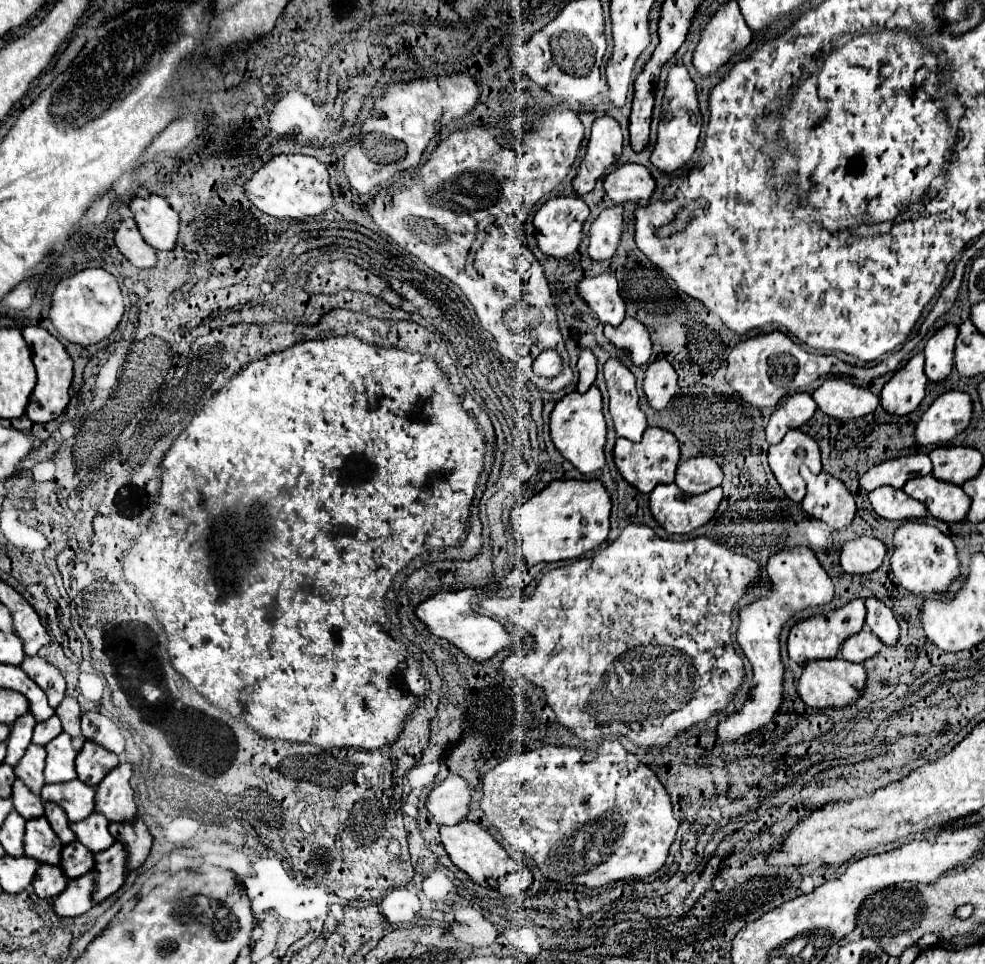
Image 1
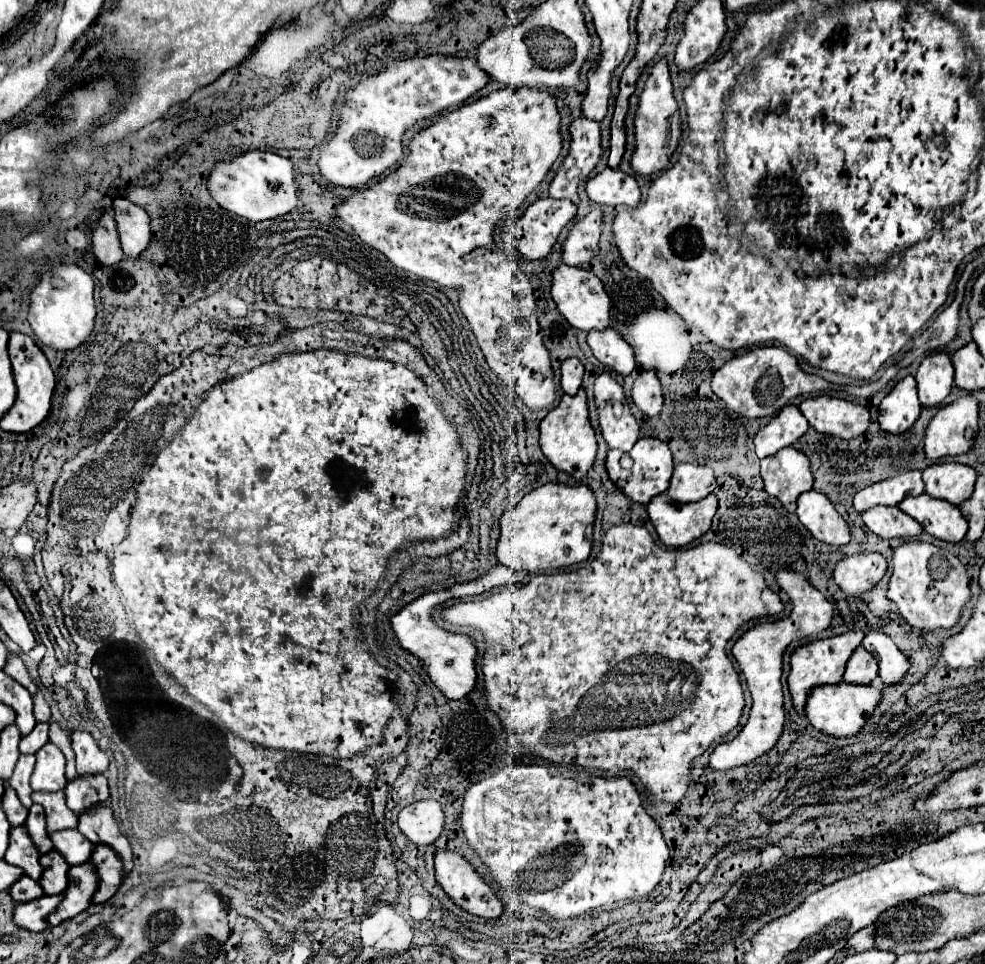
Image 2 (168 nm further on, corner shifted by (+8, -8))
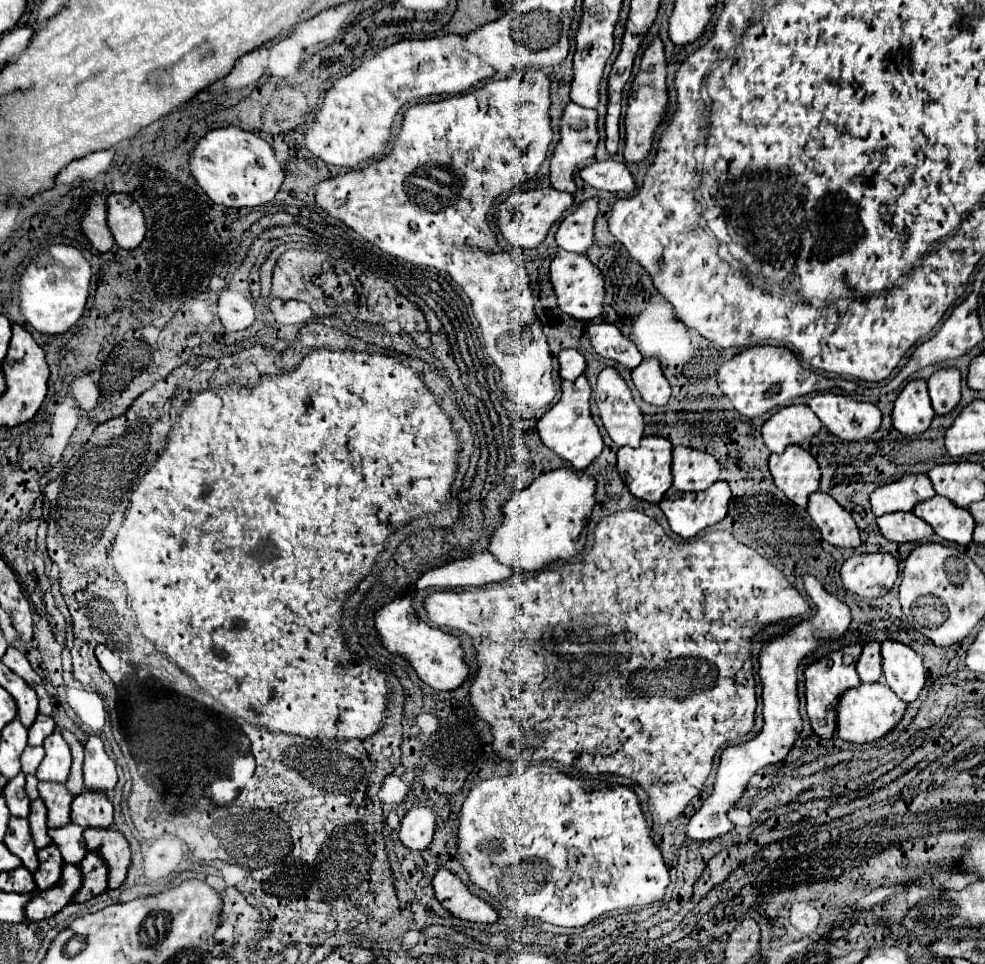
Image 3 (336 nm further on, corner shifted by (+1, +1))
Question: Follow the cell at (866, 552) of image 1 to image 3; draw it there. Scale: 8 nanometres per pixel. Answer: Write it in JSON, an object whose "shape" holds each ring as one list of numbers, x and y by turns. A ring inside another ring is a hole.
{"shape":[[889,552,853,554,841,566,841,580,861,598,879,598,893,586,897,570,897,560]]}

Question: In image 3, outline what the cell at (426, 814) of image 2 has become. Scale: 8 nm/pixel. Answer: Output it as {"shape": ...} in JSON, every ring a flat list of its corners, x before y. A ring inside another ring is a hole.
{"shape":[[411,806,401,820,399,838,407,848,423,850,431,844,435,832,435,812,429,806]]}

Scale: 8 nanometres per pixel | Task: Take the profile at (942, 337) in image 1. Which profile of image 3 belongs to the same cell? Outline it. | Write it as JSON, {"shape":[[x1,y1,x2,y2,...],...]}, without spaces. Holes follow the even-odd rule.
{"shape":[[941,368,929,378,929,396,935,414,951,412,961,400,961,374,957,368]]}

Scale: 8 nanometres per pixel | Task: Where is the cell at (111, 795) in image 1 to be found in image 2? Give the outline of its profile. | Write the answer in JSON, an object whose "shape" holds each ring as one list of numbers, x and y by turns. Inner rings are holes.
{"shape":[[102,803,100,807,84,813,76,827,94,845,110,845,114,853,124,861,124,877,132,871,132,849,128,839,120,833,112,809]]}

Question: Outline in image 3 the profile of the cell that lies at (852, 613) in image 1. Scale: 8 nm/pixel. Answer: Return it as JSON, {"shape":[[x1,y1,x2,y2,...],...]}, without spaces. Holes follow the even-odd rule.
{"shape":[[851,642,837,652,831,652,829,656,823,656,823,658,811,662,805,668,807,716,811,720,811,728,821,738,831,738,831,734,835,730,835,704,837,704,839,694,843,694,847,688,855,688,861,684,861,680,855,672,855,662,861,654,861,648,863,648,863,642]]}

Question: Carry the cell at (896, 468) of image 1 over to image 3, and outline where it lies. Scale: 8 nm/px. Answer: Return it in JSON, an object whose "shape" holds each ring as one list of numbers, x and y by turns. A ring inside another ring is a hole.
{"shape":[[907,474,895,482,879,486,871,494,871,510,875,516,897,510,913,510,917,502,929,500,933,496,935,490,927,474]]}

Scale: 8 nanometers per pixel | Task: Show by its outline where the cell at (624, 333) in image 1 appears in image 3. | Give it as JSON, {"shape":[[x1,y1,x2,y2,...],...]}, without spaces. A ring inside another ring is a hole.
{"shape":[[593,322,587,328,587,336,589,336,597,354,601,354,603,358,619,362,625,368,633,370,643,360,635,342,629,340,627,336,623,336,621,330,615,324,607,324,607,322,597,324,597,322]]}

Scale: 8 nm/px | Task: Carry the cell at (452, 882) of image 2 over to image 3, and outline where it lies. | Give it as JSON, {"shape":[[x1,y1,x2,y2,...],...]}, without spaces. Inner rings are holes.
{"shape":[[447,868,437,870,437,874,433,878,433,888,435,888,435,896,439,898,439,902,453,916,457,916,461,920,493,924,499,918,497,910,489,902,485,902,483,898,477,898,469,890,469,886]]}

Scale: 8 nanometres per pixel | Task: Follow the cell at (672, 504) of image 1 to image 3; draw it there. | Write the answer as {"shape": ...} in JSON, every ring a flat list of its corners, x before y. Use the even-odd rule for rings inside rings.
{"shape":[[719,480,713,486,709,486,703,492,679,492,675,488,669,488,663,496,663,500,659,502,659,508,663,510,663,514,669,520,671,530,681,536,681,538,693,538,697,532,721,522,727,514,727,504,731,498,731,490,727,486,727,482]]}

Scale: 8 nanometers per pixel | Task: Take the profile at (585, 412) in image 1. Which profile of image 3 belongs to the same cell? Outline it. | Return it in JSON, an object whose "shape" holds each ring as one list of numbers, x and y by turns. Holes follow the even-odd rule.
{"shape":[[579,376,575,382,563,382,561,400,551,410,547,410,537,424,543,444,563,460,571,462,577,470,585,470,603,450,603,438,589,410,589,394,591,388,585,376]]}

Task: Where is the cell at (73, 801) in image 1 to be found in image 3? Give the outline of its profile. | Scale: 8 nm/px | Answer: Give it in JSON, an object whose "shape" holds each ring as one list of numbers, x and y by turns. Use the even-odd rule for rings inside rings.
{"shape":[[39,782,39,796,47,806,47,826,49,828,61,828,71,822,71,800,73,794,67,790,65,784,57,782]]}

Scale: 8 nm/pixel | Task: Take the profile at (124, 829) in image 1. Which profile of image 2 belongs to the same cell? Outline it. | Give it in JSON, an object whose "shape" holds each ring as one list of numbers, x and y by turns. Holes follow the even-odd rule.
{"shape":[[96,845,90,863,98,873,98,889,92,897,92,903,108,901,122,883,122,861,108,845]]}

